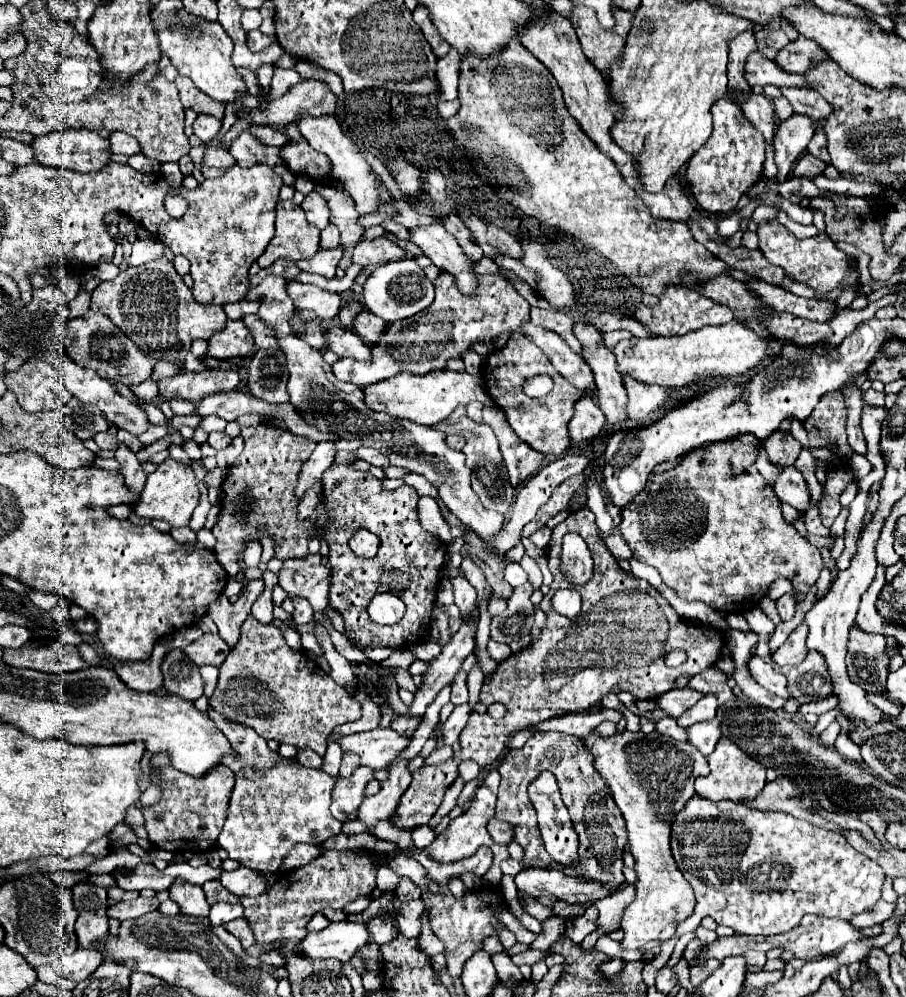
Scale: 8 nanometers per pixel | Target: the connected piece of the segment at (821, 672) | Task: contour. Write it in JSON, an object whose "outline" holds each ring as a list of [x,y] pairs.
{"outline":[[[809,651],[805,661],[797,667],[775,665],[775,669],[787,677],[787,691],[799,703],[825,699],[831,691],[825,659],[821,659],[817,651]]]}

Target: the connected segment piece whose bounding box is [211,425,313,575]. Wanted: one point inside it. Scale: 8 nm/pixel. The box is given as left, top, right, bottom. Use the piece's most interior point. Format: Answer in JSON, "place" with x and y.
{"place":[265,470]}

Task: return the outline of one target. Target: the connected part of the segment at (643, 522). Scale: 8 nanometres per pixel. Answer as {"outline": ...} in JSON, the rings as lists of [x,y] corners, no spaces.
{"outline":[[[751,433],[691,449],[677,467],[661,475],[649,475],[641,495],[629,507],[623,507],[619,529],[633,557],[655,567],[665,585],[681,599],[703,601],[713,609],[723,609],[729,603],[733,607],[747,603],[747,609],[751,609],[765,597],[777,577],[787,577],[803,595],[819,579],[823,567],[821,553],[783,519],[773,487],[765,485],[763,475],[755,467],[757,453],[757,437]]]}

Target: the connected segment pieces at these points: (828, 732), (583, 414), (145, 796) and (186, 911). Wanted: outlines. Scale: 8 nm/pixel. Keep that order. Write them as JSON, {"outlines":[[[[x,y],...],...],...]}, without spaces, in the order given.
{"outlines":[[[[833,721],[833,723],[823,731],[823,735],[821,735],[821,743],[823,743],[825,747],[831,747],[831,745],[835,743],[835,739],[837,739],[839,733],[841,733],[841,725],[839,725],[837,721]]],[[[581,397],[573,405],[573,417],[569,421],[569,437],[573,443],[589,441],[601,435],[603,427],[607,425],[603,411],[591,397]]],[[[151,782],[150,787],[141,795],[141,803],[142,805],[154,805],[159,801],[161,797],[161,790],[155,783]]],[[[177,881],[169,889],[169,895],[179,905],[183,915],[191,915],[191,917],[207,917],[209,915],[209,903],[199,885]]]]}

